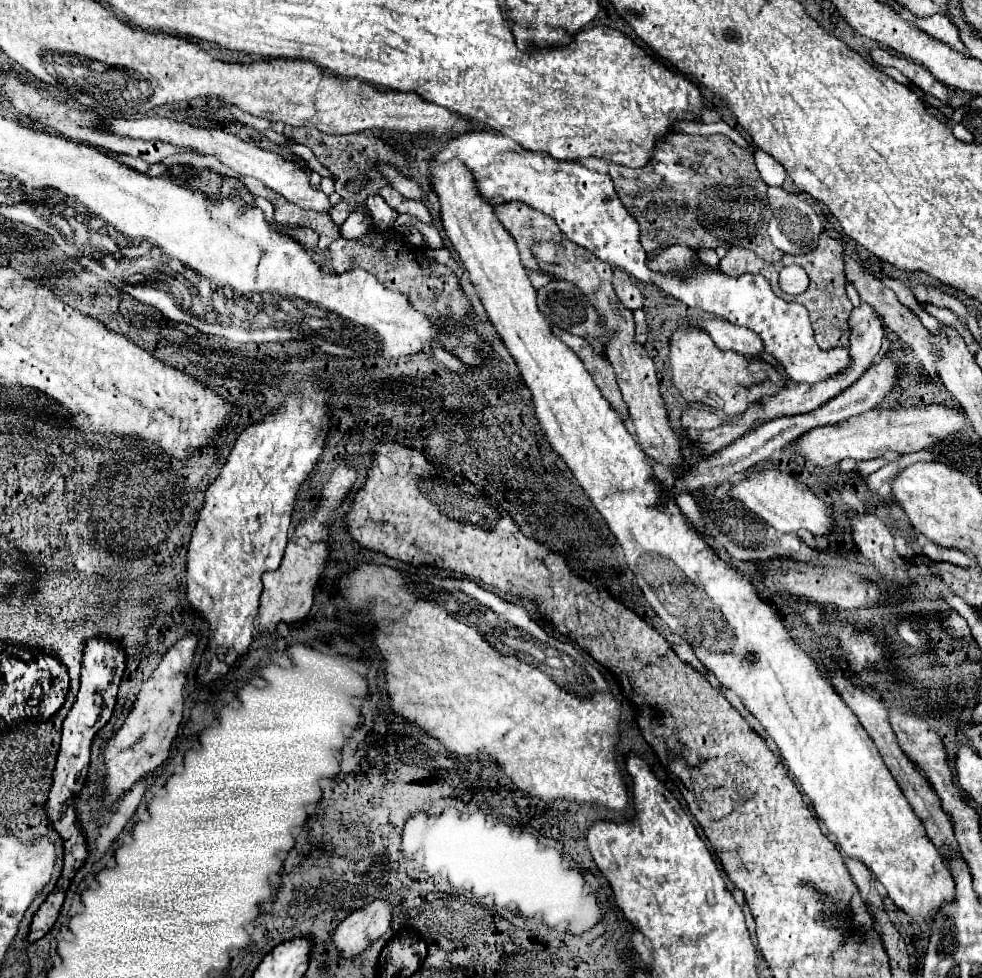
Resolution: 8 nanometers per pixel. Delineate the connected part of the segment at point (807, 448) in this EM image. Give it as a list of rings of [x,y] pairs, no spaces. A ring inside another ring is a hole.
[[[930,404],[926,408],[902,408],[902,410],[870,410],[856,418],[848,418],[838,424],[820,426],[800,438],[800,454],[812,460],[816,466],[832,466],[844,458],[870,460],[884,454],[908,454],[924,448],[932,448],[944,438],[956,434],[964,426],[964,412]]]

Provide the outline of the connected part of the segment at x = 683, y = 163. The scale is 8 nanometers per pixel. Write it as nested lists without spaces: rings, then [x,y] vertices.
[[[668,134],[668,138],[662,138],[656,144],[656,150],[648,168],[632,170],[632,168],[612,164],[608,174],[612,176],[614,188],[620,194],[626,210],[640,222],[640,240],[644,250],[648,252],[660,250],[672,244],[688,246],[694,252],[702,248],[716,248],[716,246],[722,246],[722,248],[744,246],[756,252],[766,262],[782,260],[782,250],[774,248],[768,236],[768,222],[772,218],[772,210],[768,206],[768,196],[766,196],[768,184],[758,174],[754,152],[750,152],[748,148],[736,146],[724,134],[712,134],[712,136]]]

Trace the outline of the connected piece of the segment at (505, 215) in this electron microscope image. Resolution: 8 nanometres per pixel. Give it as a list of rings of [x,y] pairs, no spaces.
[[[518,202],[494,206],[494,212],[498,214],[504,228],[516,240],[522,256],[522,264],[528,270],[540,270],[536,266],[536,260],[532,258],[530,246],[532,242],[560,242],[562,232],[556,226],[556,222],[552,222],[548,216],[540,214],[538,210],[532,210],[530,206],[524,206]]]

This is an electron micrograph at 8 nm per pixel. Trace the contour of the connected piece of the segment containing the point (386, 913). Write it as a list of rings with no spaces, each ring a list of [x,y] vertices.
[[[374,900],[360,910],[354,910],[336,928],[332,940],[342,956],[358,956],[376,938],[380,938],[392,922],[392,904],[388,900]]]

